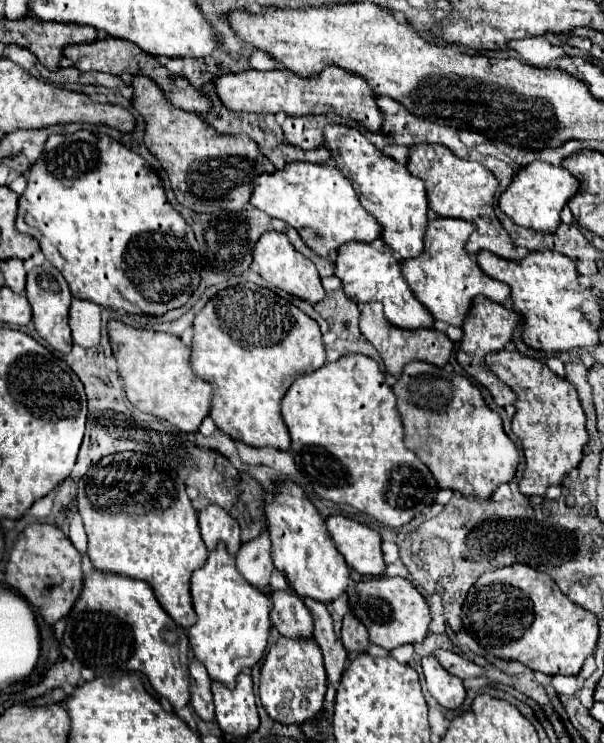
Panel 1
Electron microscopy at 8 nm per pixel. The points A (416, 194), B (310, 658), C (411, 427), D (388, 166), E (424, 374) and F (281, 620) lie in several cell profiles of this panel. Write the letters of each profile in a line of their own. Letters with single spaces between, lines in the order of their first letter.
A D
B
C E
F

